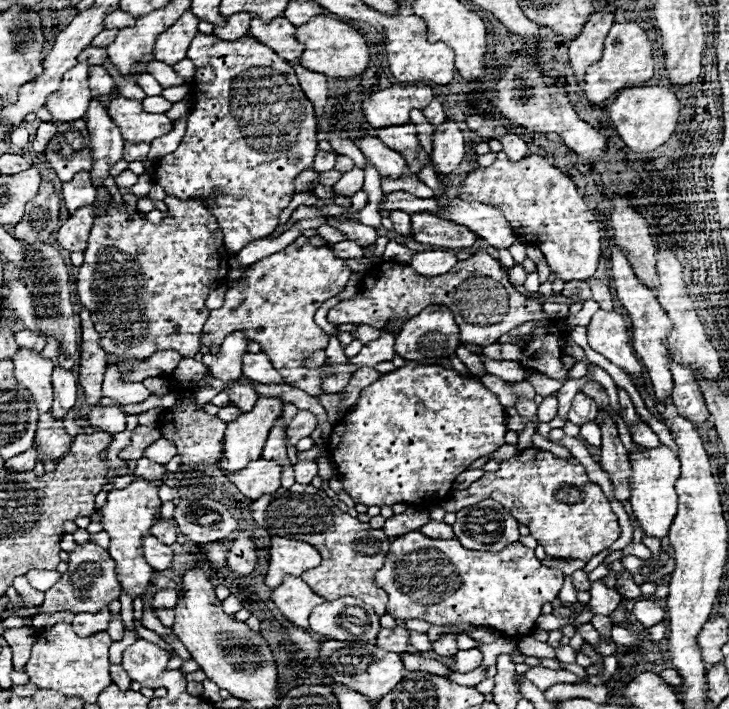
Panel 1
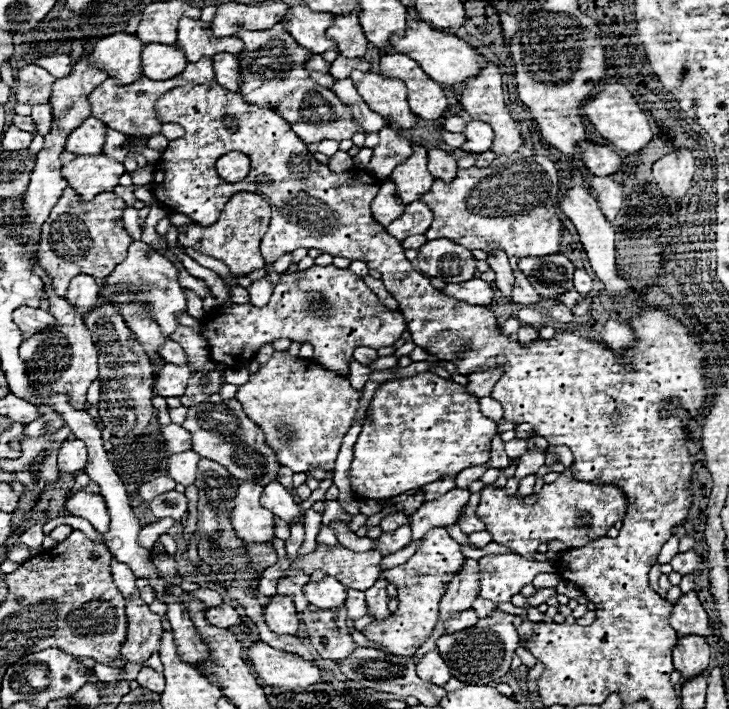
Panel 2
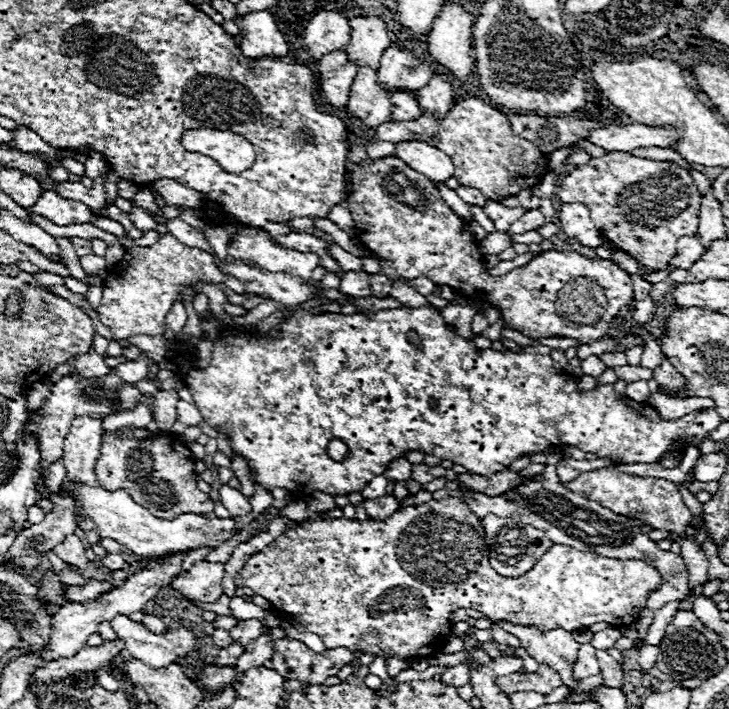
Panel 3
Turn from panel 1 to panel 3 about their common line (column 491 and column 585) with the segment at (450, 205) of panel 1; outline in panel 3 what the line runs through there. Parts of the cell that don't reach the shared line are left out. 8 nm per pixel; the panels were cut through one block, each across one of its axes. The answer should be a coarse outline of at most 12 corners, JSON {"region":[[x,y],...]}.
{"region":[[562,204],[562,230],[596,248],[600,232],[584,204]]}

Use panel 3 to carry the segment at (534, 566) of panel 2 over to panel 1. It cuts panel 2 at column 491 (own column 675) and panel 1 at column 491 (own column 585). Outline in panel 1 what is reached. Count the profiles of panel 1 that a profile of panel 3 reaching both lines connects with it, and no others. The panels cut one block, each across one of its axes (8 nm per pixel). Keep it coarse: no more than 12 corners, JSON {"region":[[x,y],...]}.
{"region":[[492,498],[456,512],[456,540],[500,552],[518,522]]}

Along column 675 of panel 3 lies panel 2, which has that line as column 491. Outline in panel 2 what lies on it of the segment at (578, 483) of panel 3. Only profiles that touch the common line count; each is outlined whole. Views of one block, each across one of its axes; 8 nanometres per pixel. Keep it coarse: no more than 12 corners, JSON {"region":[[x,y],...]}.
{"region":[[562,474],[538,494],[486,484],[476,516],[532,560],[578,548],[624,518],[624,494]]}

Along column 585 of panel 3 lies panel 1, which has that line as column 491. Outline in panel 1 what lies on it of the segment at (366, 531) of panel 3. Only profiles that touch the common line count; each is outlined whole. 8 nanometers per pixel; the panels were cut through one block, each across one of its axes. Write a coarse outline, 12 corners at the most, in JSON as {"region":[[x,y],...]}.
{"region":[[414,530],[376,572],[386,612],[524,638],[564,574],[520,542]]}

